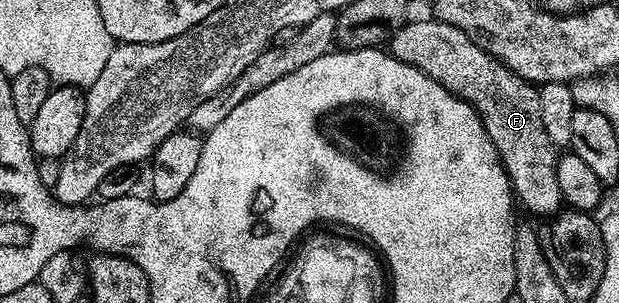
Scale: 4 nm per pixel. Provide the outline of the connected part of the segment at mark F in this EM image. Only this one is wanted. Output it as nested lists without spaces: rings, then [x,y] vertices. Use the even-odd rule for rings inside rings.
[[[435,17],[402,23],[400,29],[390,35],[389,52],[401,62],[419,67],[431,80],[443,84],[443,88],[473,105],[481,117],[483,128],[487,128],[487,136],[491,136],[491,144],[495,144],[495,152],[501,158],[501,165],[507,172],[509,184],[520,205],[522,202],[533,214],[549,214],[548,216],[556,215],[562,209],[563,199],[559,192],[555,165],[559,154],[547,136],[547,128],[543,128],[543,116],[539,116],[539,89],[534,83],[520,78],[498,58],[479,48],[479,44],[475,44],[467,32]]]

